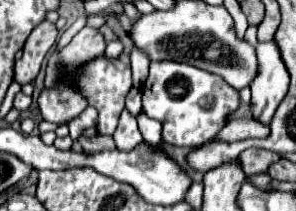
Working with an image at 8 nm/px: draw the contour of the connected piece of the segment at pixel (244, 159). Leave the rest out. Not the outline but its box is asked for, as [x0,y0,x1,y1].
[238,149,280,177]

